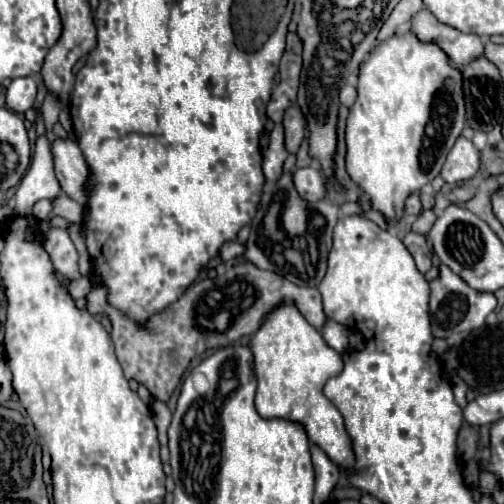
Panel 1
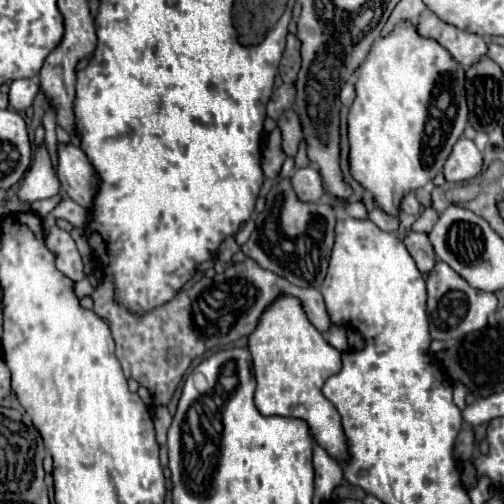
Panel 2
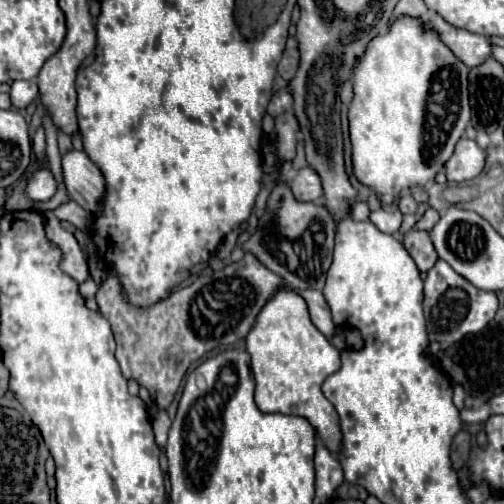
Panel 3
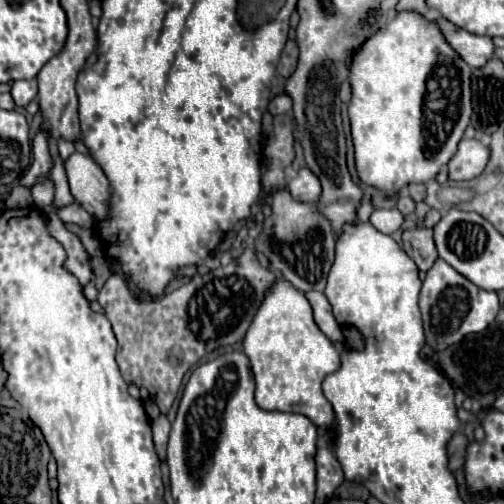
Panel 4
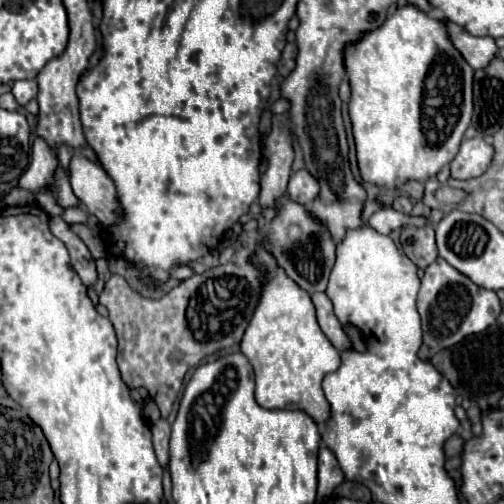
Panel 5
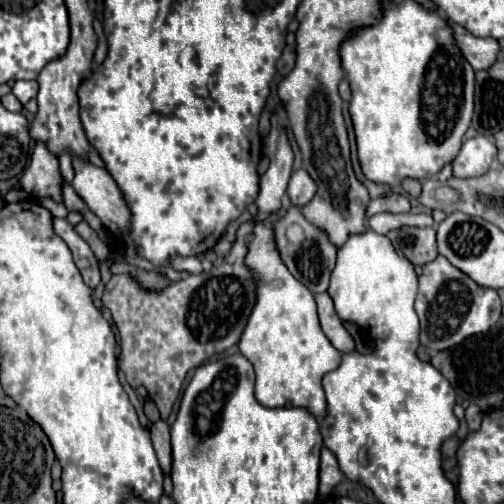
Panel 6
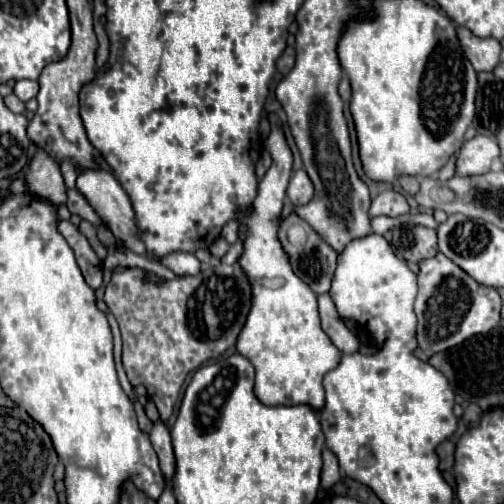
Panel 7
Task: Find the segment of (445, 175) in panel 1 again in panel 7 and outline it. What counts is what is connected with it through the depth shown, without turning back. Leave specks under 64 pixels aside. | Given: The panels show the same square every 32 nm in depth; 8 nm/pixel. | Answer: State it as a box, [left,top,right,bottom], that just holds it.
[456,136,500,176]

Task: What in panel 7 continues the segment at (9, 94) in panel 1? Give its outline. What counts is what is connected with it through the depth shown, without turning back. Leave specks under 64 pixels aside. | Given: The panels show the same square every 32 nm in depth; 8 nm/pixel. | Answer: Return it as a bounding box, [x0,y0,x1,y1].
[14,80,38,102]

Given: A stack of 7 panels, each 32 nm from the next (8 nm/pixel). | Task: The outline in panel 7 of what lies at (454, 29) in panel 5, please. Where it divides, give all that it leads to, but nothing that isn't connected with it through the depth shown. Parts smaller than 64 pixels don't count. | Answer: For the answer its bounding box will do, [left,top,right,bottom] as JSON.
[456,26,502,72]

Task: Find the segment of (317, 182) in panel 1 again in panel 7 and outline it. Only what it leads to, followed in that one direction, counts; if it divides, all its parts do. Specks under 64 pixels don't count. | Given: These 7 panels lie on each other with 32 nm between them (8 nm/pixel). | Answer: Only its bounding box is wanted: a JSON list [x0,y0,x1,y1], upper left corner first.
[286,168,314,206]

